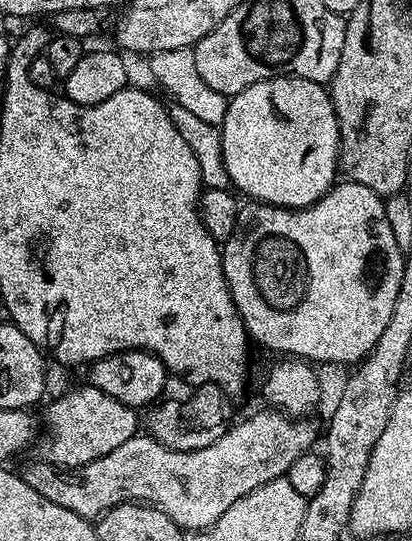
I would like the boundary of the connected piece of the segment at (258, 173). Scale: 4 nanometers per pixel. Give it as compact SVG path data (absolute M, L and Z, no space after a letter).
M277 75L274 79L248 85L248 89L230 99L220 134L222 167L227 177L235 183L233 186L239 192L242 190L246 197L260 203L271 203L274 207L307 207L326 195L340 171L338 118L330 92L321 83L297 79L294 75Z

